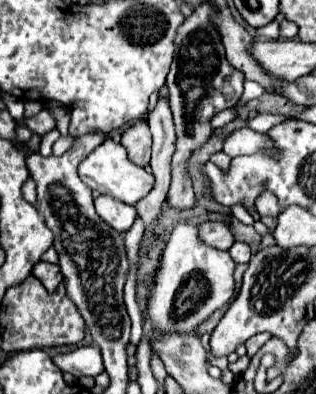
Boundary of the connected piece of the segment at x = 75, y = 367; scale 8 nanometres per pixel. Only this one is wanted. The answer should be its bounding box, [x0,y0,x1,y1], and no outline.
[53,346,105,378]

